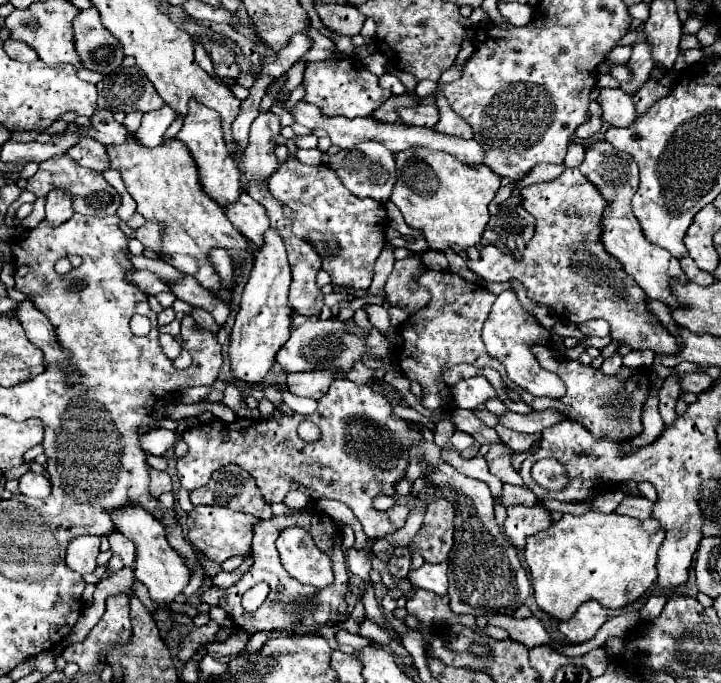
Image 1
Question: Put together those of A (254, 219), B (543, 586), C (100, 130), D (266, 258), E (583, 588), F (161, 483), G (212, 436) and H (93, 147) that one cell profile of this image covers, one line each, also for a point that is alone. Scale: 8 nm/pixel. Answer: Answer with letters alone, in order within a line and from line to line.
A
B E
C
D
F
G
H

